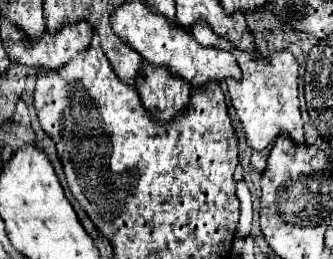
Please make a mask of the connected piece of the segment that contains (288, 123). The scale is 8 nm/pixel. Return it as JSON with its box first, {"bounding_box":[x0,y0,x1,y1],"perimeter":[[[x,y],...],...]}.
{"bounding_box":[227,51,303,151],"perimeter":[[[245,51],[233,53],[237,57],[237,65],[243,73],[241,81],[227,81],[229,95],[231,95],[231,107],[237,113],[237,125],[241,129],[241,135],[245,137],[247,145],[255,151],[263,151],[269,147],[279,135],[287,135],[293,139],[293,143],[303,145],[303,121],[299,111],[299,95],[297,95],[297,61],[289,51],[279,51],[271,55],[271,61],[267,59],[253,59]]]}

